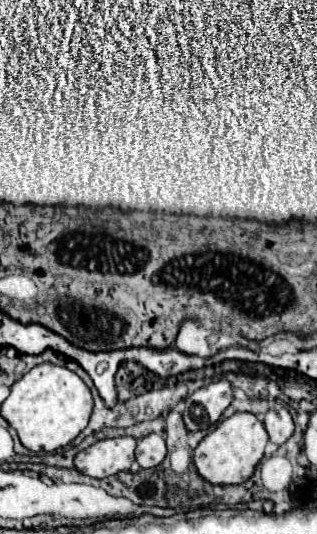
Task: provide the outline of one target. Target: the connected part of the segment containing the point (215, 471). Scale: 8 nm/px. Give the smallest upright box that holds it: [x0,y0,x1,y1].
[193,413,269,485]

